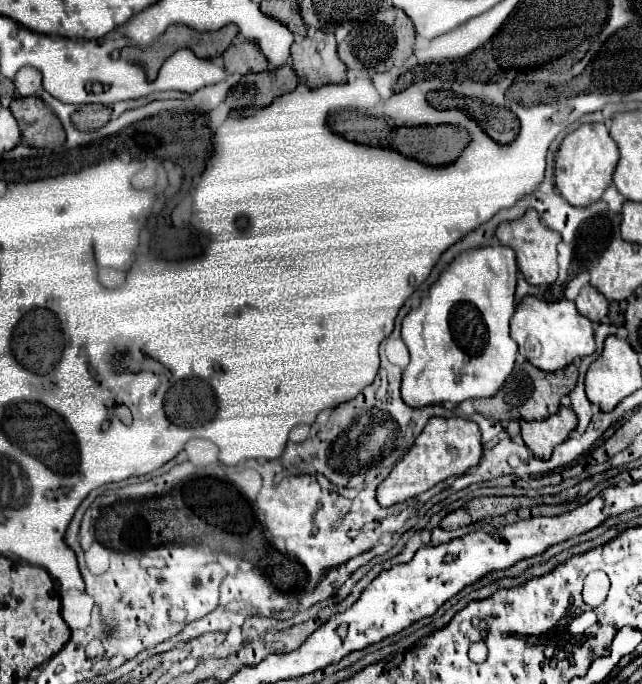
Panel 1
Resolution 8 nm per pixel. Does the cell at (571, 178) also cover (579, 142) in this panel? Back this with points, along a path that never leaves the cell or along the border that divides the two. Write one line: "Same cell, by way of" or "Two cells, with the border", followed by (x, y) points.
Same cell, by way of (578, 162)

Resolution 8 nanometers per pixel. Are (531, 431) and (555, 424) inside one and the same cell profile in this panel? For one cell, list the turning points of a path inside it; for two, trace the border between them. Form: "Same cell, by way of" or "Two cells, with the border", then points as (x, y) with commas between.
Same cell, by way of (550, 434)

